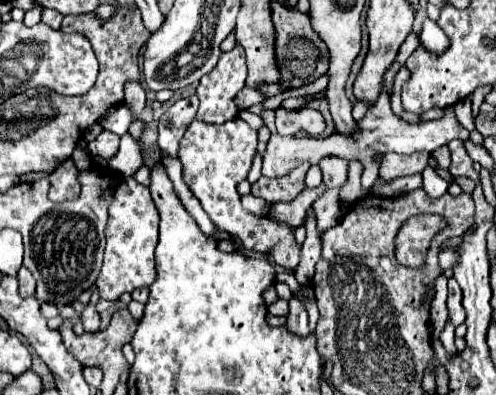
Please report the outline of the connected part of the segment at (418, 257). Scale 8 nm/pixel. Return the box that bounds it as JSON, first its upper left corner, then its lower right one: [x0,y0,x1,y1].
[396,215,444,267]

